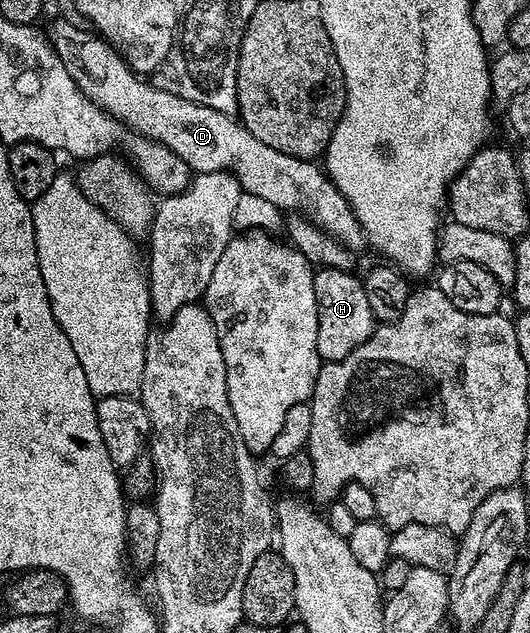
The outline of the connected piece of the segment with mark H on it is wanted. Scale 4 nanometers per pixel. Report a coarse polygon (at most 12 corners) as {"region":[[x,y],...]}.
{"region":[[344,268],[314,273],[316,346],[342,360],[374,333],[361,279]]}

